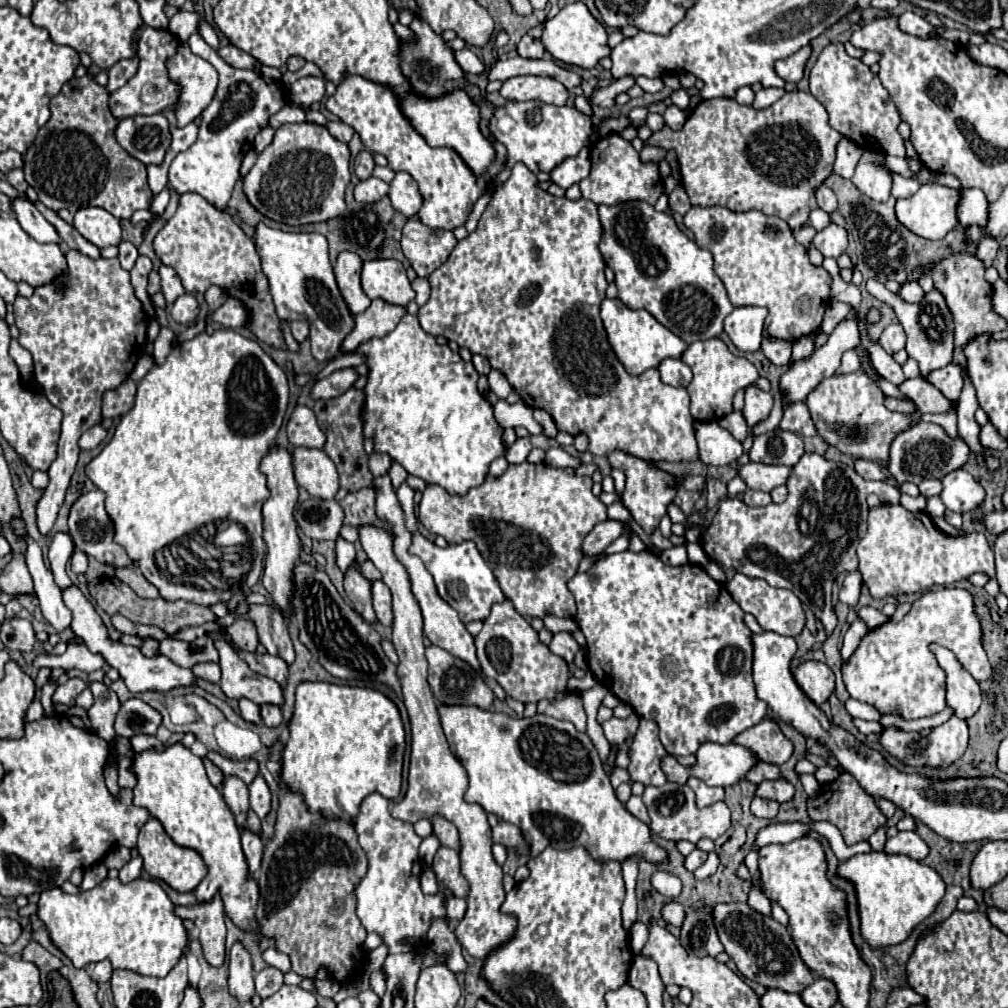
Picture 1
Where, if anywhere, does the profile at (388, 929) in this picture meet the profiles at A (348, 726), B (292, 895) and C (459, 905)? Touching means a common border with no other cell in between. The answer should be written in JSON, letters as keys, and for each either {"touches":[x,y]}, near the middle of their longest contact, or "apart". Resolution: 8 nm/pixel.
{"A":{"touches":[364,798]},"B":{"touches":[360,878]},"C":{"touches":[444,905]}}

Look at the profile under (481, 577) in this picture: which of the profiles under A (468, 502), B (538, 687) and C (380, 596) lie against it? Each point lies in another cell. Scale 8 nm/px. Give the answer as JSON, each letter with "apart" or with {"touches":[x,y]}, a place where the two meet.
{"A":{"touches":[485,562]},"B":{"touches":[491,607]},"C":"apart"}

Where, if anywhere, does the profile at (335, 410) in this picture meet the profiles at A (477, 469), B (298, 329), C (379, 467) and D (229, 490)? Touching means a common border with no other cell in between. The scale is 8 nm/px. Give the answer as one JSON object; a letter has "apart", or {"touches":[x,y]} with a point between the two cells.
{"A":{"touches":[362,414]},"B":"apart","C":{"touches":[368,467]},"D":"apart"}

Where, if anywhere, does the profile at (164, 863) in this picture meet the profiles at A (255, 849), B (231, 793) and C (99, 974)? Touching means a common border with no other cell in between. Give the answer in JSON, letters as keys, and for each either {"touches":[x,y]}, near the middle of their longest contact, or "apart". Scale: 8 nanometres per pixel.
{"A":"apart","B":"apart","C":"apart"}

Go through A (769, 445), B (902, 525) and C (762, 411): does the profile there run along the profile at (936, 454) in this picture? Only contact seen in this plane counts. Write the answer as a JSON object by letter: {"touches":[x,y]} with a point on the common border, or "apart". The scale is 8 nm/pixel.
{"A":"apart","B":"apart","C":"apart"}

